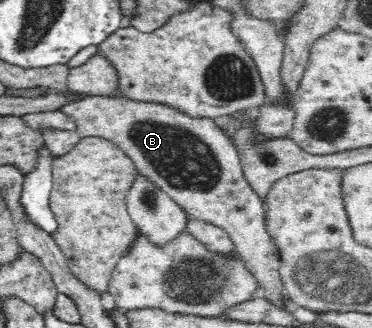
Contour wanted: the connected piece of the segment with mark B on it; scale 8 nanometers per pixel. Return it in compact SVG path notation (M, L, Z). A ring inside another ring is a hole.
M86 96L66 102L60 109L76 122L75 132L82 138L101 137L115 143L134 162L137 173L147 177L172 198L188 217L211 223L223 229L233 241L248 271L264 289L265 298L276 307L290 310L284 304L285 288L279 274L277 249L265 226L265 202L250 187L243 175L241 161L233 141L212 118L197 118L164 103L140 102L124 96Z

